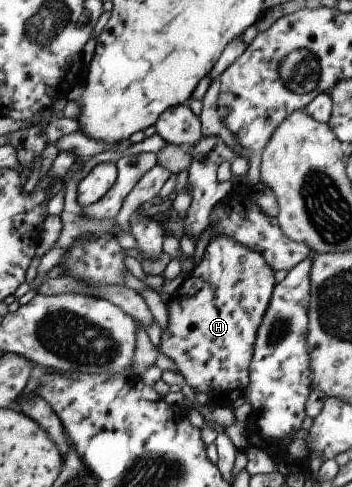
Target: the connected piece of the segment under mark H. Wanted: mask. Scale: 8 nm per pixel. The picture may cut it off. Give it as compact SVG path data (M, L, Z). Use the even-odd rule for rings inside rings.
M218 235L209 240L198 265L169 292L168 323L157 352L174 363L188 387L204 393L211 407L232 409L242 401L256 329L274 288L273 273L254 249Z

